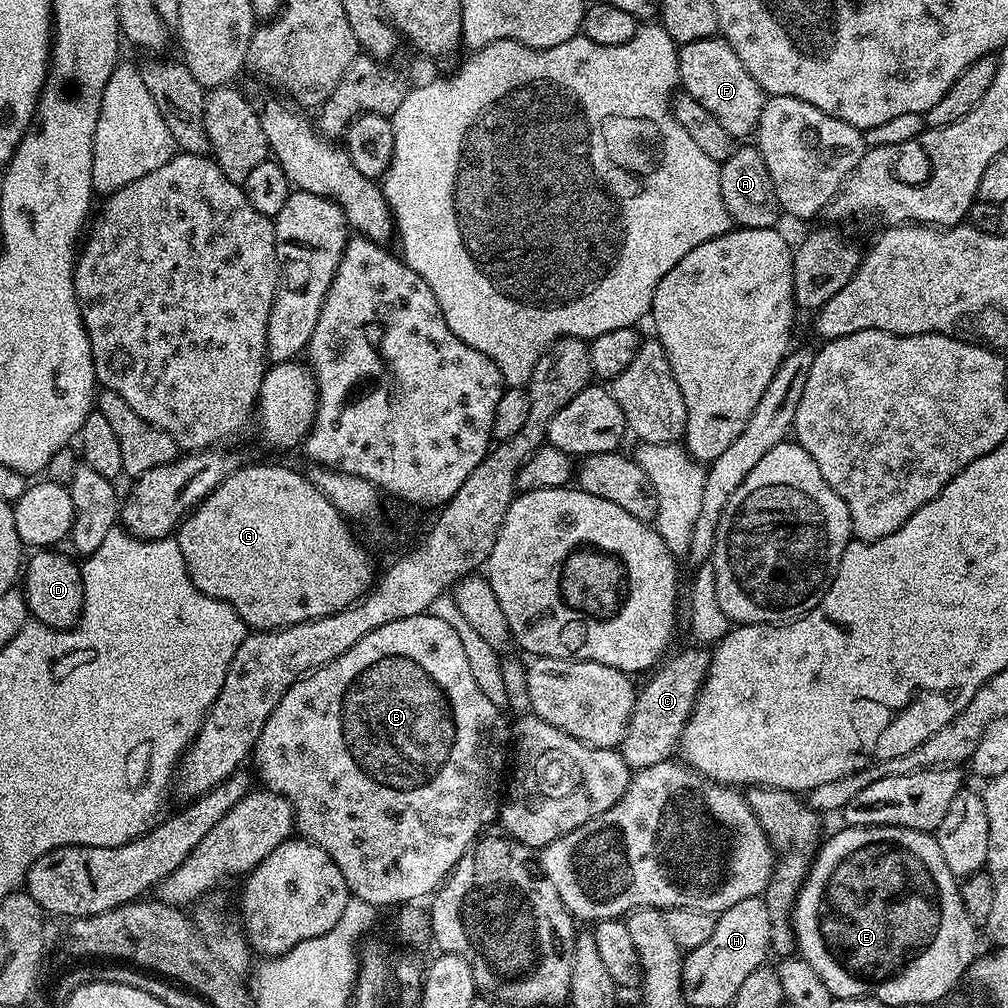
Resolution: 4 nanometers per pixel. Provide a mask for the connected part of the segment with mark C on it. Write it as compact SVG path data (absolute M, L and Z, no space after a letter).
M691 647L682 649L677 656L669 655L647 677L649 680L639 685L626 734L618 746L620 757L628 763L629 769L649 768L663 760L673 759L712 661L711 651L707 647Z

